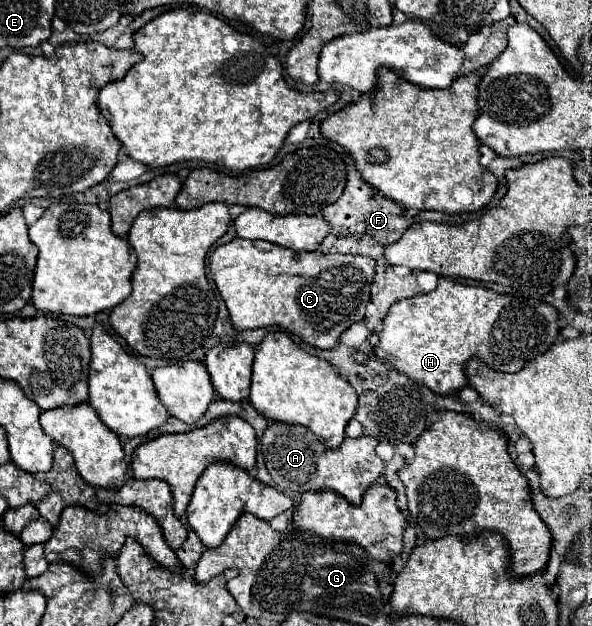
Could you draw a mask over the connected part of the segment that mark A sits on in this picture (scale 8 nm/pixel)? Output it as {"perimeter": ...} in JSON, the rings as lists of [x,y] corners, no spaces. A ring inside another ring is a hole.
{"perimeter":[[[273,421],[263,437],[261,437],[261,453],[265,457],[265,465],[273,481],[285,493],[305,493],[311,489],[329,489],[343,495],[351,505],[359,505],[365,489],[375,483],[383,475],[383,459],[375,453],[377,447],[375,437],[359,437],[359,439],[345,439],[341,447],[329,449],[325,447],[319,437],[297,423],[283,423]]]}

